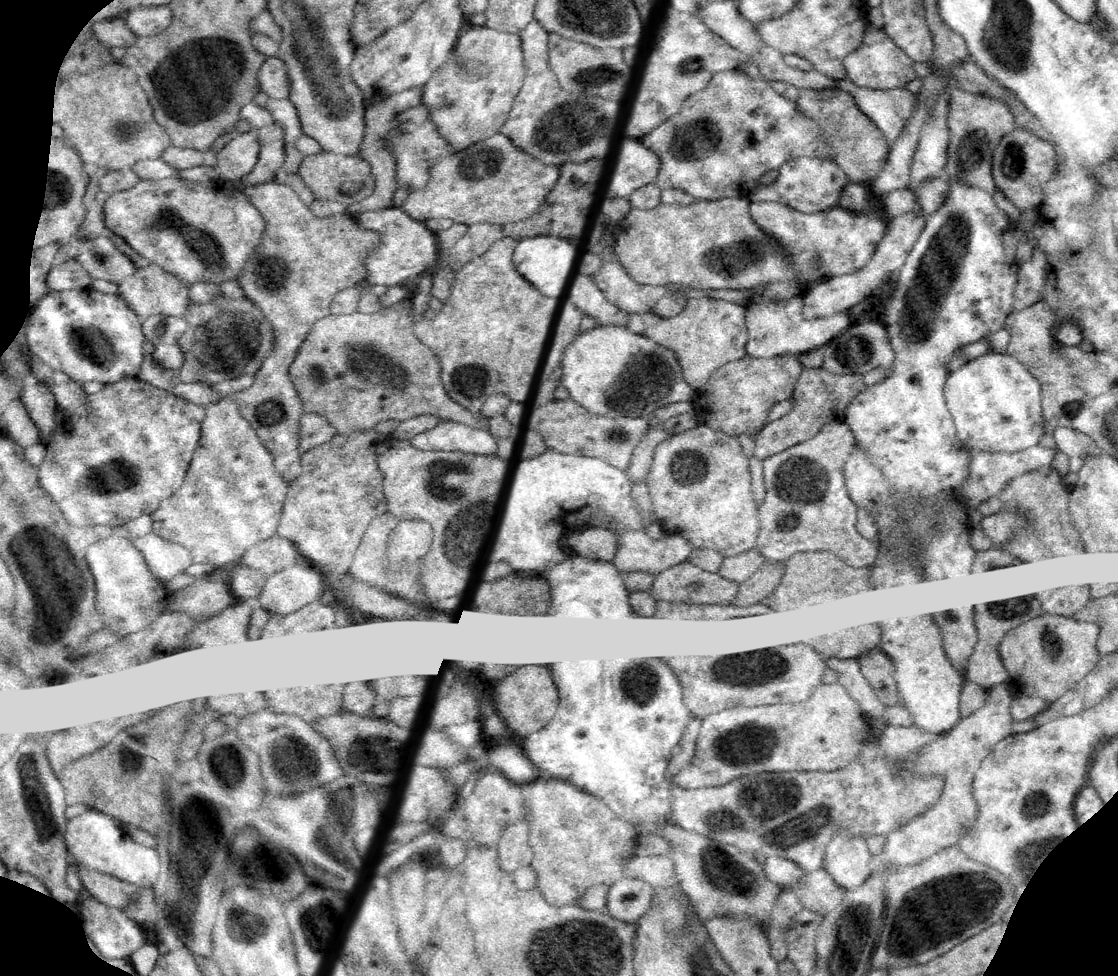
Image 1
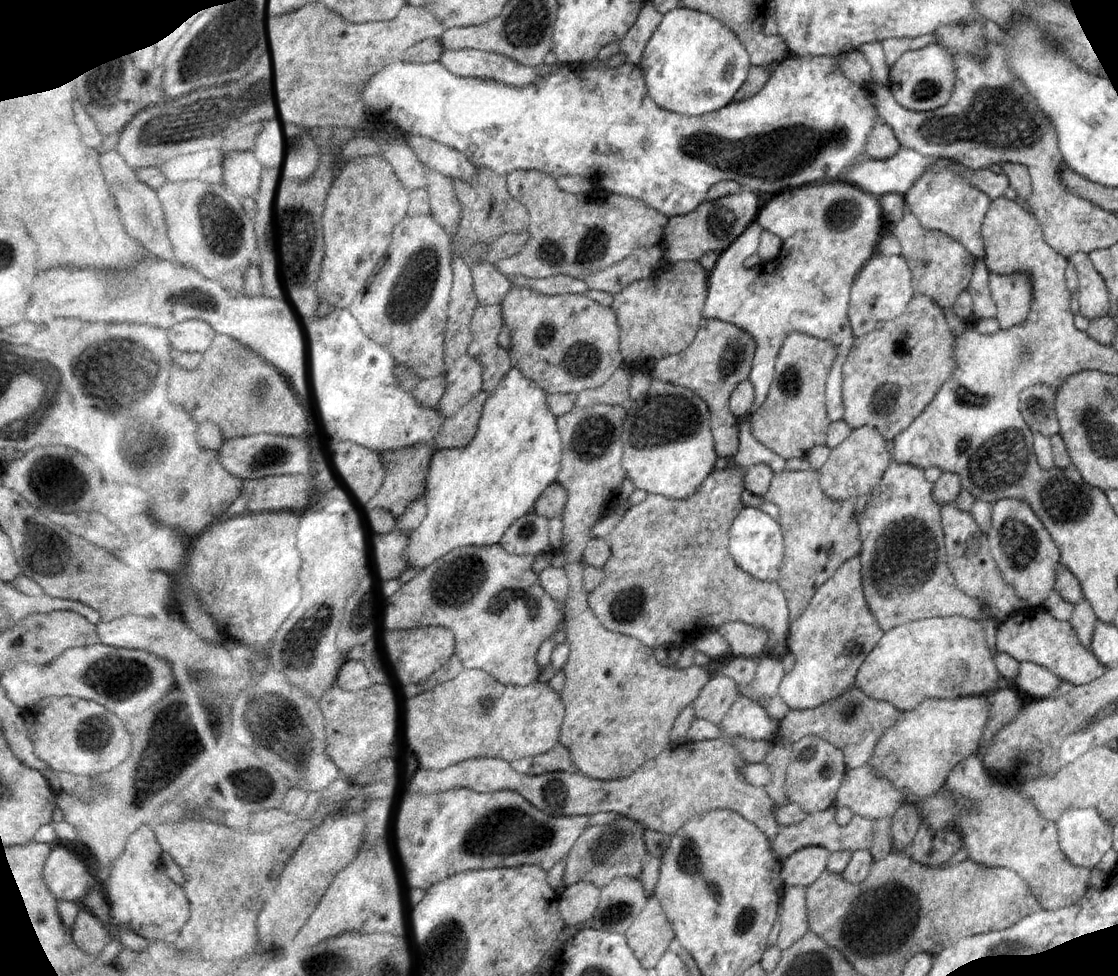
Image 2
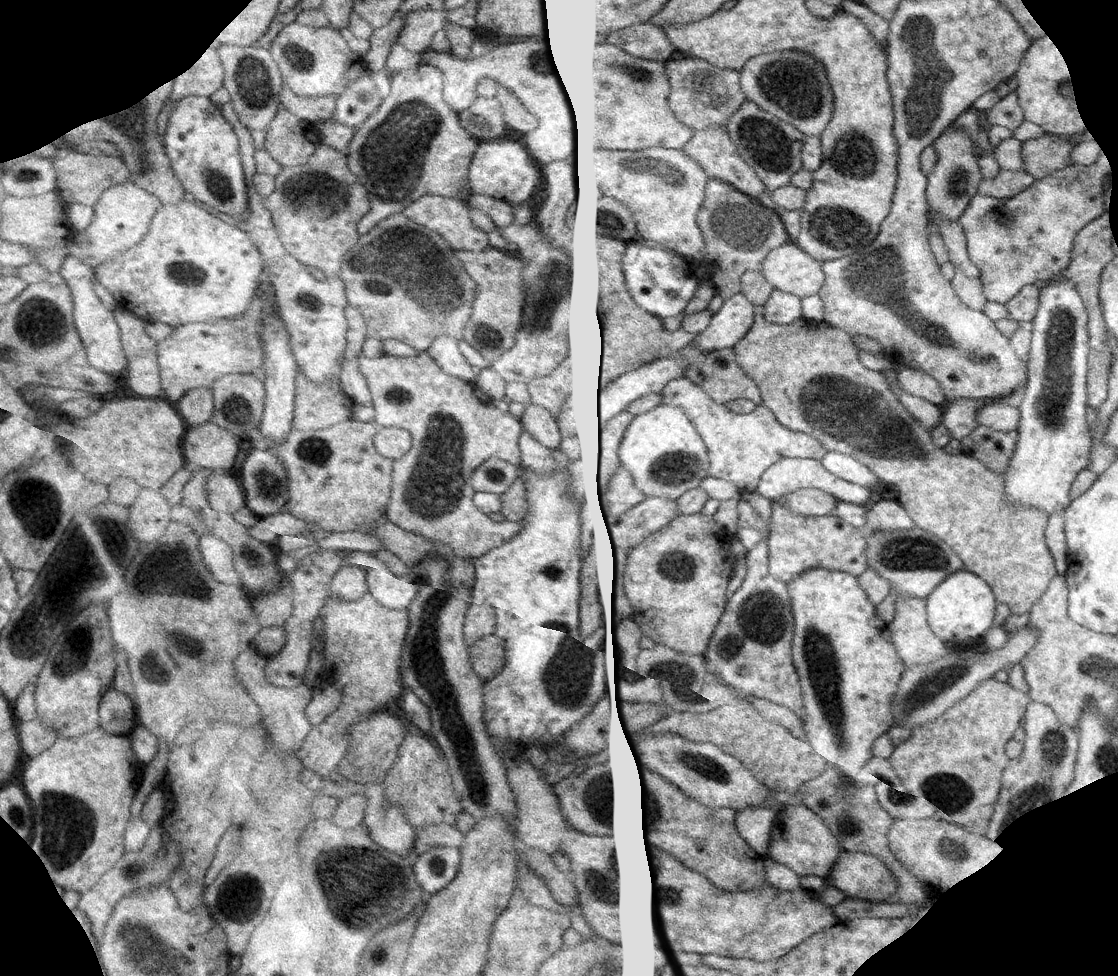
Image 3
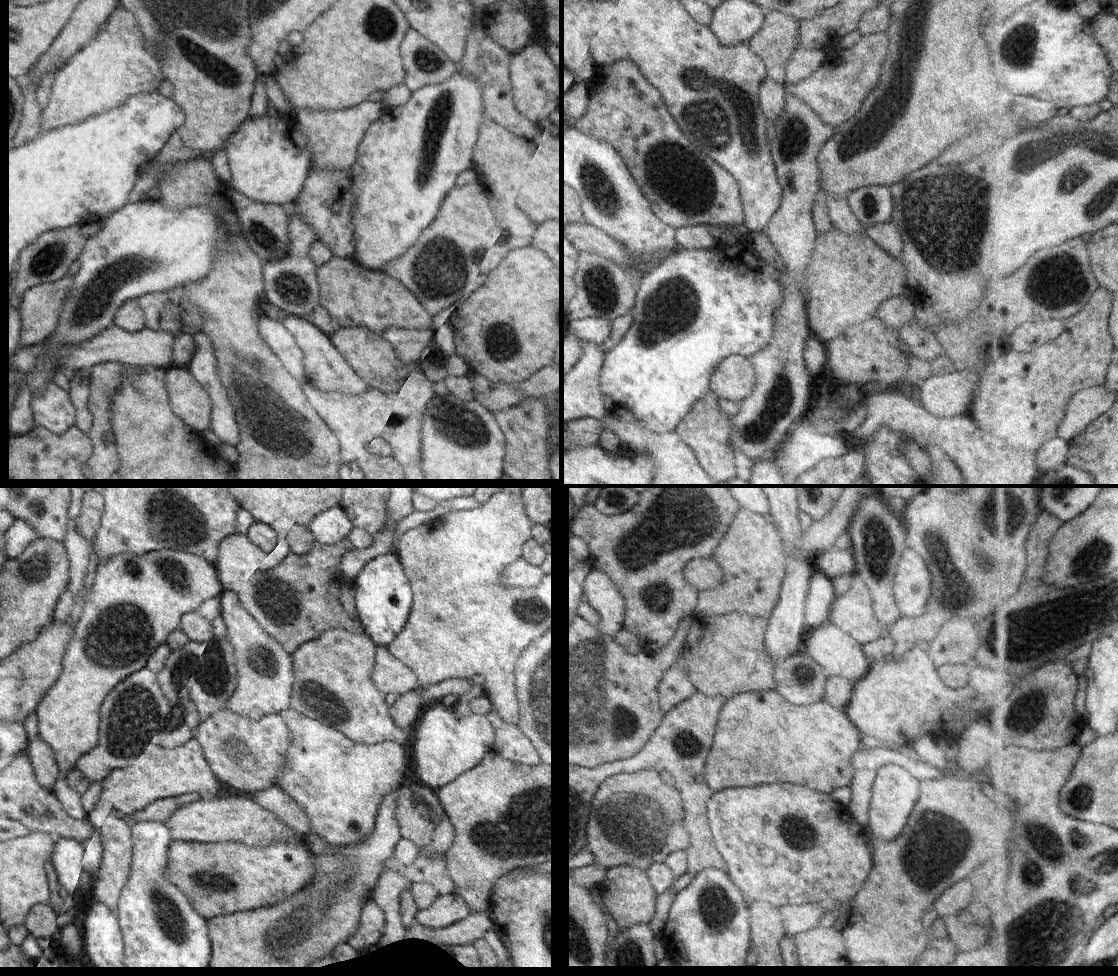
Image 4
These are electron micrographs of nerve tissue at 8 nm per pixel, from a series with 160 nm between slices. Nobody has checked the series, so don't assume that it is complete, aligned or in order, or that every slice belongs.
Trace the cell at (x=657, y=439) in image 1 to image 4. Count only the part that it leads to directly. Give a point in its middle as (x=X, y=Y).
(x=548, y=381)

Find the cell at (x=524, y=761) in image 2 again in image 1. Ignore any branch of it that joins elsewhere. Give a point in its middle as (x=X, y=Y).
(x=314, y=430)

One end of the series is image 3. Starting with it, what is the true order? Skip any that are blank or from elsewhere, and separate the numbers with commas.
3, 4, 1, 2

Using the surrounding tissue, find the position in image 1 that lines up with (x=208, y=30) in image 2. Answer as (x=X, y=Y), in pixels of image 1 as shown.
(x=942, y=934)

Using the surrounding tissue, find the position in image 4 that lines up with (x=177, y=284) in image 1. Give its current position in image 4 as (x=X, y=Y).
(x=615, y=891)

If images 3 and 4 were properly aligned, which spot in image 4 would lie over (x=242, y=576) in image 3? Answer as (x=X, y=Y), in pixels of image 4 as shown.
(x=894, y=550)

